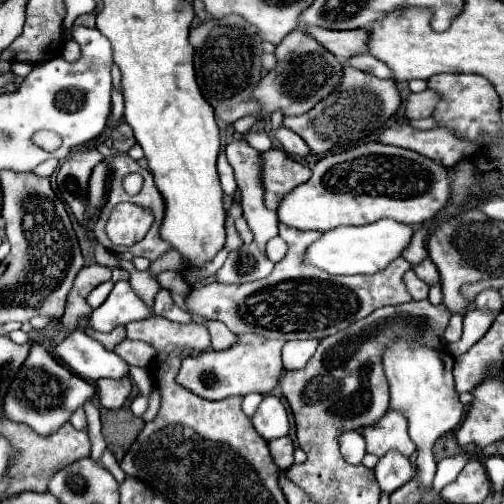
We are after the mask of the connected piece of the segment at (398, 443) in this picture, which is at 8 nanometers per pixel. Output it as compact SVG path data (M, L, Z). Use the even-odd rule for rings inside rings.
M387 411L381 421L363 429L367 441L367 453L383 457L387 451L395 449L405 457L411 457L415 445L407 433L407 419L397 411Z

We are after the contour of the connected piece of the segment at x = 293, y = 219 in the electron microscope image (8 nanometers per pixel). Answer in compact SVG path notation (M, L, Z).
M365 143L361 147L347 149L343 153L331 153L319 159L313 165L313 175L307 183L293 189L279 205L279 221L297 229L315 229L315 231L329 231L341 225L367 225L379 219L395 219L407 225L431 221L449 201L451 195L451 181L449 169L429 157L423 157L415 151L381 145L381 143Z

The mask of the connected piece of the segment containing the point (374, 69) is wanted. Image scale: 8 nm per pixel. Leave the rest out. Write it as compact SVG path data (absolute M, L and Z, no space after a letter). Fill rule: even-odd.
M365 53L365 55L357 55L357 57L351 57L347 61L351 67L355 69L363 69L371 75L377 75L377 77L385 77L385 79L393 79L393 71L383 63L383 61L377 61L373 55Z

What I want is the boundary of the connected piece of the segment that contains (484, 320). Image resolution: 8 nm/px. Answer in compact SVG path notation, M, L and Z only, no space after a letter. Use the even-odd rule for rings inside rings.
M477 309L469 311L463 319L463 337L457 343L451 343L449 351L455 357L461 357L469 347L473 347L487 333L491 323L493 323L491 313L483 313L483 311L477 311Z

